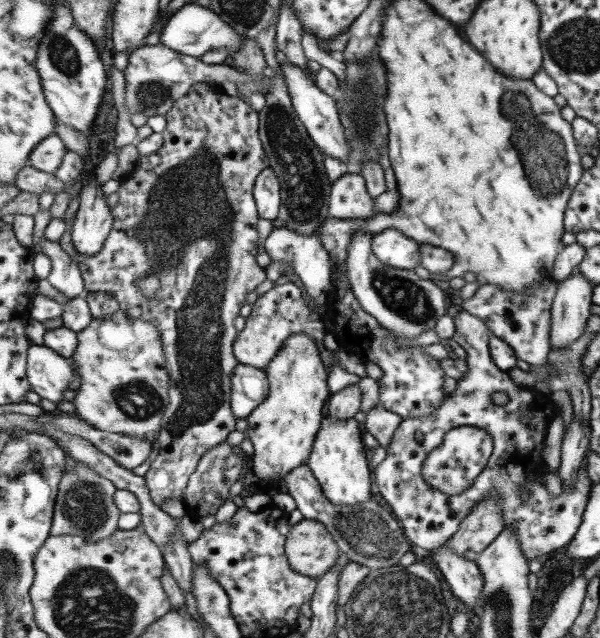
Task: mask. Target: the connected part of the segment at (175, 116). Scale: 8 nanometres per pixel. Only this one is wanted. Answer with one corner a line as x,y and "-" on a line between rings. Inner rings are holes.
205,81
205,83
193,85
189,90
188,96
178,100
174,107
166,114
167,125
162,135
164,136
165,145
150,156
141,156
135,171
120,185
118,194
120,195
120,205
112,211
114,217
114,226
109,234
102,250
97,255
86,256
79,250
74,249
74,257
78,261
78,266
83,272
84,282
86,285
85,292
103,291
111,294
119,303
119,309
123,310
129,316
137,316
148,322
157,324
161,329
162,338
164,339
164,349
168,358
167,369
172,376
172,386
170,387
170,404
162,422
160,438
158,439
159,453
156,459
151,463
150,468
145,474
147,485
152,495
152,500
159,506
163,507
168,499
183,499
184,491
188,486
192,473
200,465
200,459
208,451
211,451
223,443
235,431
237,425
236,415
232,410
232,377
236,373
236,367
239,366
240,360
236,357
235,341
240,334
235,327
235,319
241,315
241,307
247,301
247,295
255,291
265,279
268,278
266,269
257,263
257,223
259,223
260,212
258,211
257,201
254,196
254,187
256,179
260,173
270,167
269,156
265,152
264,144
260,139
260,113
257,113
247,100
240,96
231,97
227,95
218,83
-
152,271
160,277
160,288
157,290
156,298
148,298
146,293
140,288
138,279
148,277

